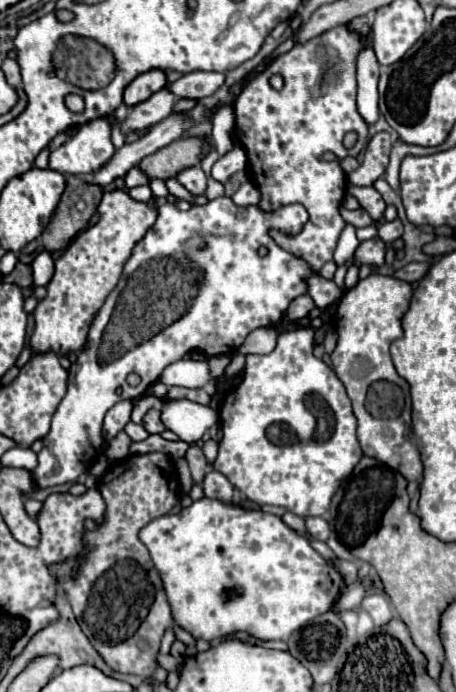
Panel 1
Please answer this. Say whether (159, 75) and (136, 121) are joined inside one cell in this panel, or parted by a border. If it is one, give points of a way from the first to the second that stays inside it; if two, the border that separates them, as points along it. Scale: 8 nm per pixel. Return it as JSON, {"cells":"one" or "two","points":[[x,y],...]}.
{"cells":"two","points":[[130,109],[139,104],[139,102],[150,98],[161,88],[169,85]]}

